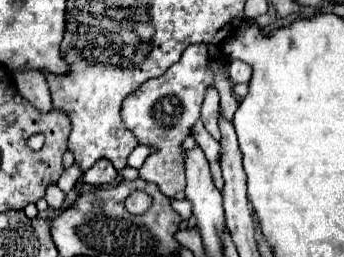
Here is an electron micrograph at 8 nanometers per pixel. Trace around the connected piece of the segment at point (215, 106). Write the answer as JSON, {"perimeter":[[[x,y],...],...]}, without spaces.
{"perimeter":[[[209,88],[209,90],[207,90],[207,96],[205,96],[205,102],[203,102],[203,108],[201,108],[201,120],[203,120],[205,128],[207,128],[207,132],[209,132],[215,140],[221,138],[217,118],[219,118],[219,94],[217,94],[217,90]]]}

